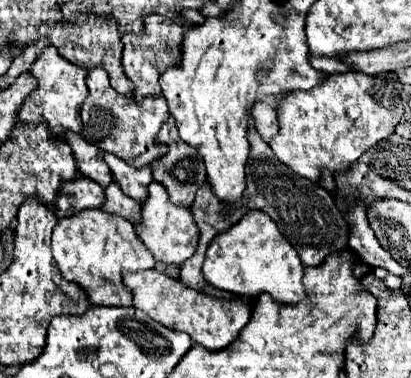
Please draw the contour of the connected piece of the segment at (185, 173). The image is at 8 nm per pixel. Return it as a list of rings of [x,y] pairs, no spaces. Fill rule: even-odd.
[[[166,121],[158,133],[158,139],[168,143],[168,153],[164,157],[160,157],[158,161],[152,163],[152,175],[154,179],[164,185],[164,189],[170,195],[170,201],[174,205],[182,205],[182,207],[190,207],[194,203],[194,195],[196,191],[206,183],[206,173],[204,173],[204,161],[200,161],[200,155],[178,137],[178,129],[174,125],[174,121]]]

